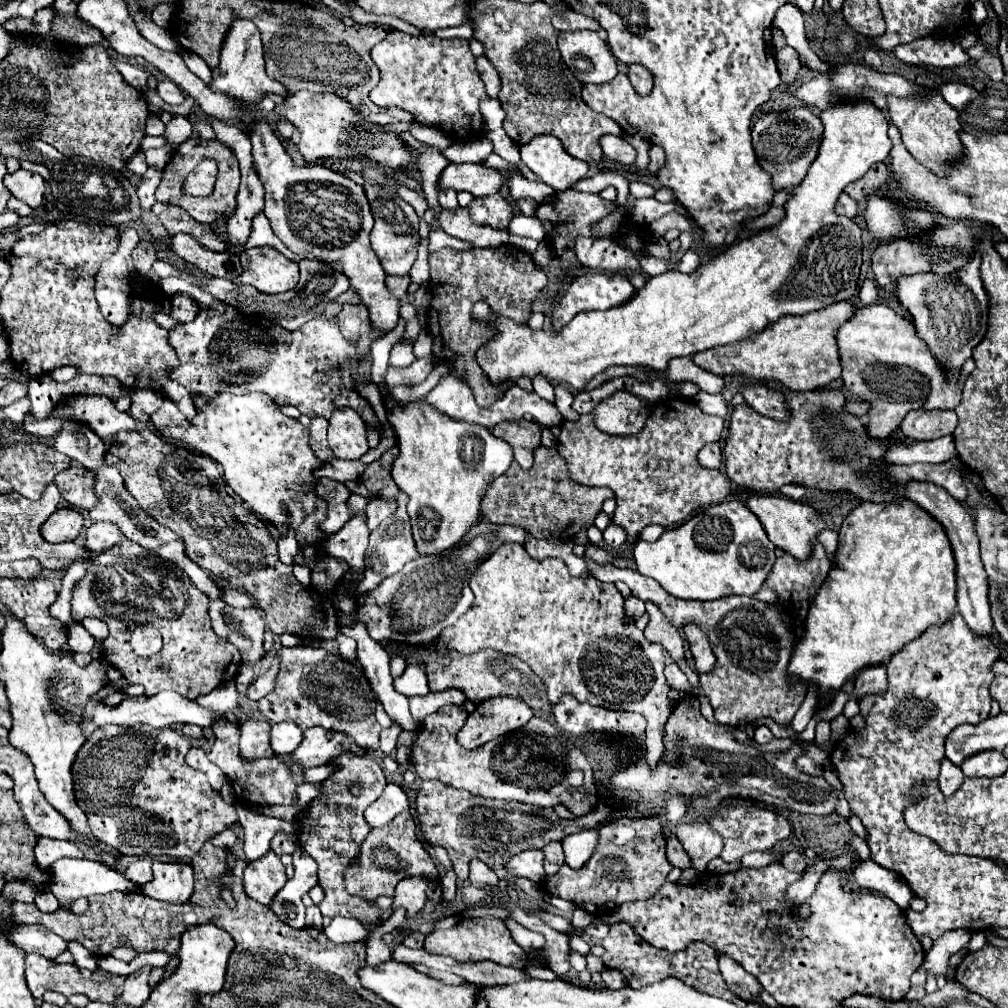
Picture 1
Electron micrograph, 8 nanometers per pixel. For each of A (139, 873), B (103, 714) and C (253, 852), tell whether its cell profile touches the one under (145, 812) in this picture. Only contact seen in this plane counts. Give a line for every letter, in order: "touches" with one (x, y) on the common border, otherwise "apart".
A: touches (146, 854)
B: touches (136, 723)
C: touches (237, 814)

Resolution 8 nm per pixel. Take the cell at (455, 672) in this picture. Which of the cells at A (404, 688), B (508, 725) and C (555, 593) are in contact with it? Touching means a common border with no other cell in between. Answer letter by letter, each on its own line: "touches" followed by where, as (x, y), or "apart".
A: touches (424, 672)
B: touches (510, 695)
C: touches (503, 654)

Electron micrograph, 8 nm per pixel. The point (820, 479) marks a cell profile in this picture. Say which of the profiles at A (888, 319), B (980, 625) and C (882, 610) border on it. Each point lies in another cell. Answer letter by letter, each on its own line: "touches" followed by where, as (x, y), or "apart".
A: touches (874, 437)
B: touches (935, 485)
C: touches (883, 502)

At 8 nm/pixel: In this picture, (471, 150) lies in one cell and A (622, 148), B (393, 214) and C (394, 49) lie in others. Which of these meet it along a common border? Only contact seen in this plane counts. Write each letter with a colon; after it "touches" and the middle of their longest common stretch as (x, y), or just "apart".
A: apart
B: apart
C: touches (468, 139)

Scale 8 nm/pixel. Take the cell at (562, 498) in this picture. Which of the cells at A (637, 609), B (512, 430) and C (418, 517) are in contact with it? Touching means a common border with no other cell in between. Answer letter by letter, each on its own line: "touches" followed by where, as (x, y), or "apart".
A: apart
B: touches (532, 460)
C: touches (490, 483)

